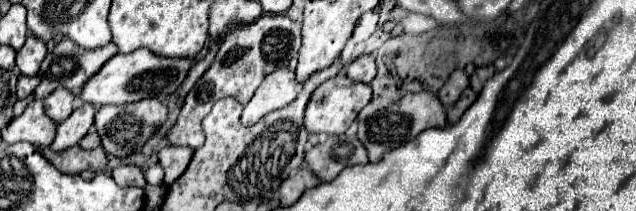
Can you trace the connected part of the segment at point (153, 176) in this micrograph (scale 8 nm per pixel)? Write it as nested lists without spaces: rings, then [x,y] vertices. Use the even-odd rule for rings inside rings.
[[[160,164],[148,166],[148,170],[144,172],[144,176],[146,176],[148,184],[154,184],[154,186],[158,186],[158,184],[164,182],[164,172],[162,172],[162,166]]]

